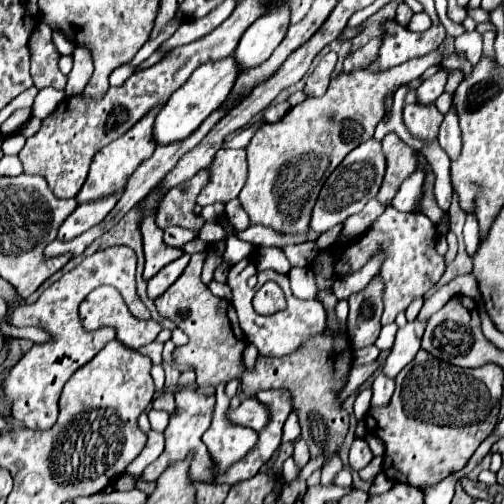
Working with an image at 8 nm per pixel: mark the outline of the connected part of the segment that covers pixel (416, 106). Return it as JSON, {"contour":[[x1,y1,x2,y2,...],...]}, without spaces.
{"contour":[[412,103,404,107,404,125,408,133,422,141,434,141,438,135,438,127,442,123,442,113,436,105,422,107,420,103]]}

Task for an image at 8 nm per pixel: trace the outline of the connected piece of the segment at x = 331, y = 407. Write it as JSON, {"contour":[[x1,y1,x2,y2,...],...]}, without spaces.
{"contour":[[328,315,328,329,324,335,306,341,296,353,288,357,258,357,254,371,246,371,240,379,240,389,252,397,262,389,284,387,292,393,292,407,300,415,302,439,308,443,312,459,324,457,324,463,338,455,344,437,348,433,350,417,340,415,340,403,336,399,342,381,348,375,352,363,352,345,346,337,336,333,336,315]]}

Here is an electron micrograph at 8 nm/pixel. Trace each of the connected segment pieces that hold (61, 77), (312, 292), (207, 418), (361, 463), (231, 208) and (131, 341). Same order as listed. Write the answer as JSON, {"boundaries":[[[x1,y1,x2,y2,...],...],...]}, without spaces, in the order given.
{"boundaries":[[[38,23,34,33,30,35,30,59,32,59,32,79,38,89,54,87,64,90,67,83,67,76,58,69,58,49,52,41,52,29,46,23]],[[292,267,289,272,290,287,295,297,312,300,318,291,313,273,307,268]],[[182,387,176,393,176,411,170,415,170,423,164,431,166,449,162,451,162,455,154,463,150,463,142,471,142,479,158,479,162,475,162,471,166,471,170,465,190,457,188,475,192,479,198,479,204,483,214,483,214,463,212,463,212,457,210,457,206,445,202,443,202,435,210,427,210,421,212,421,212,409,214,409,214,395,202,395,196,389]],[[360,437,354,439,352,449,350,449,350,467,356,469,356,471,360,471,362,467,366,467,372,461,372,457,374,455,372,455,368,443,364,439,360,439]],[[237,198,229,201,225,207,225,214,235,229,246,230,251,223,247,213,240,206,240,202]],[[98,287,98,289,94,289,94,291,82,301,82,305,80,305,80,321,82,321,82,327,84,327,86,331,96,331,96,329,100,329,100,327,114,327,114,331,116,331,116,341,120,341,120,343,122,343,124,347,128,347,128,349,140,349,140,347,144,347,144,345,152,343,154,337,156,337,156,335,160,333,160,329,162,329,162,327,160,327,158,323,154,323,152,319,140,321,140,319,136,319,134,315,130,315,130,311,128,311,122,295,120,295,114,287]]]}

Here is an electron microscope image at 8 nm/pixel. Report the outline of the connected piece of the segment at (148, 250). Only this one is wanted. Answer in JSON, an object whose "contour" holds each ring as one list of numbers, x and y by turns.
{"contour":[[146,215,142,221,142,239,144,239,144,255,146,255,146,267,144,267,144,279,150,279,156,275,164,265,170,261,176,261,184,255,184,249,170,247,164,243,164,231,154,223,154,215]]}

